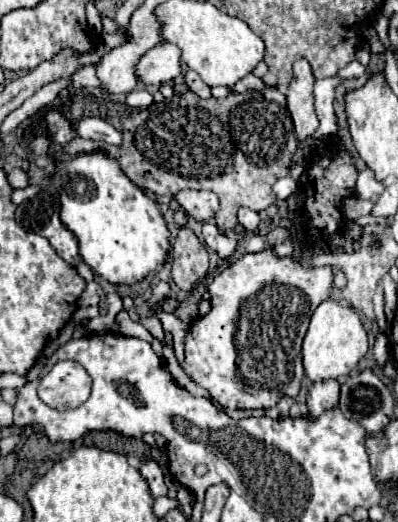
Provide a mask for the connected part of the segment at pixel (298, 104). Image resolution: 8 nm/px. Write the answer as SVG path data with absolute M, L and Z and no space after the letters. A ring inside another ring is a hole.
M299 58L293 66L293 80L287 92L287 108L291 112L295 124L297 140L305 140L313 136L319 126L315 108L313 108L313 70L305 58Z

